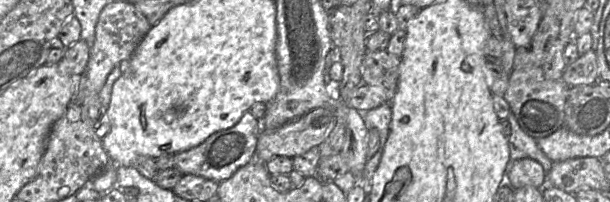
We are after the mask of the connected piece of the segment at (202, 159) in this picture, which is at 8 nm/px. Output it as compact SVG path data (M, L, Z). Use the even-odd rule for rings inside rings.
M247 111L233 127L218 131L201 144L175 154L174 167L177 168L182 175L192 174L221 183L230 178L239 168L255 160L258 135L259 121L250 111Z

